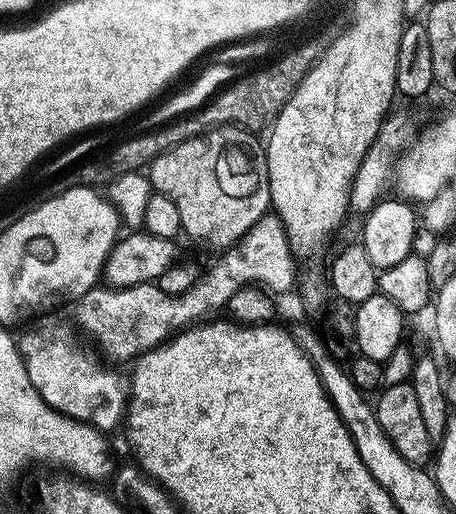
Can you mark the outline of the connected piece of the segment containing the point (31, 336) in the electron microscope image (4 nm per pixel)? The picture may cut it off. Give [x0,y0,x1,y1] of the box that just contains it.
[18,325,129,431]

